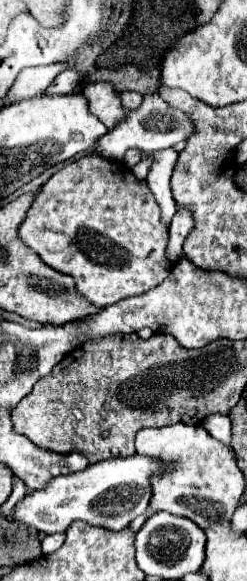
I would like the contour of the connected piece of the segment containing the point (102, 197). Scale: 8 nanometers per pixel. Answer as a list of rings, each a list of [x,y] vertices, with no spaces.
[[[85,155],[67,163],[41,187],[19,229],[19,237],[49,267],[71,275],[77,283],[77,291],[99,307],[113,305],[121,299],[141,295],[157,287],[175,267],[175,263],[167,259],[169,229],[161,223],[161,209],[147,183],[137,181],[131,169],[123,167],[123,163],[109,161],[99,155]]]

